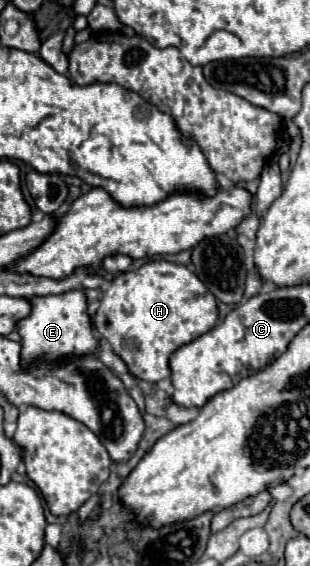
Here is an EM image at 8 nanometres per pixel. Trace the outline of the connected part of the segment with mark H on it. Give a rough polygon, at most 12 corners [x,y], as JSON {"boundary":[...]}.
{"boundary":[[185,265],[113,277],[93,325],[137,379],[213,329]]}

